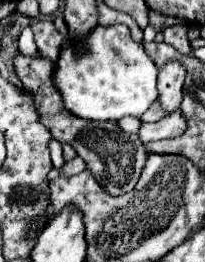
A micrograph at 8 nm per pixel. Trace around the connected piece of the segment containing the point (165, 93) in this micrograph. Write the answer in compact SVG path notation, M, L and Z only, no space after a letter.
M169 62L159 70L159 106L165 110L165 114L171 114L179 110L181 100L183 100L183 80L185 80L185 70L177 62Z

